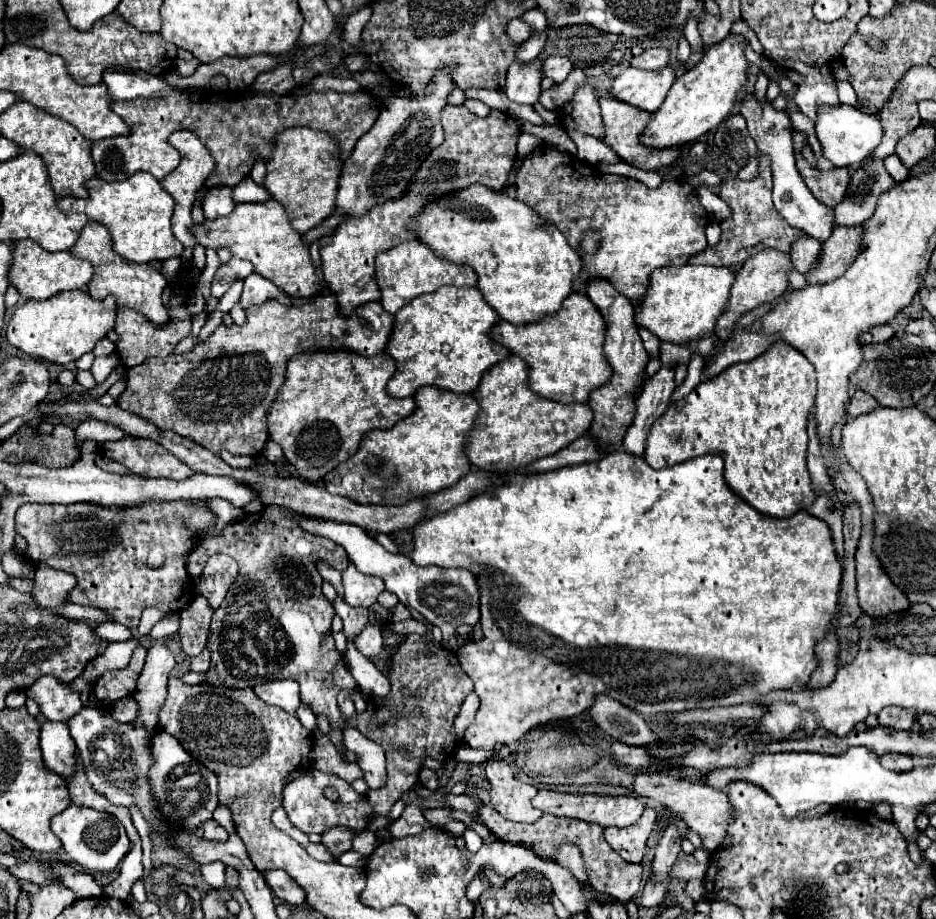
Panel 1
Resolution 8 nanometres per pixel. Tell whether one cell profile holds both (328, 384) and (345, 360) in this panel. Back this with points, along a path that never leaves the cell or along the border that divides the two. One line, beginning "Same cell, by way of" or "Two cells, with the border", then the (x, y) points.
Same cell, by way of (340, 386), (346, 379), (341, 373)

